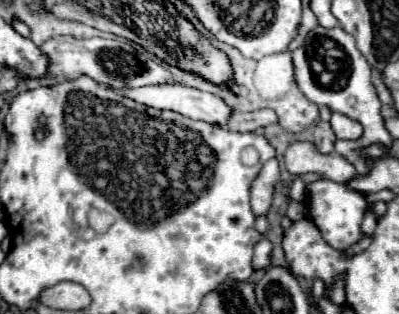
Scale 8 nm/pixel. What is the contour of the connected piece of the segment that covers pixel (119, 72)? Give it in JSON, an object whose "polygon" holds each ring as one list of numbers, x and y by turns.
{"polygon":[[65,35,65,37,53,37,45,41,39,49,43,55,47,55,47,61,49,61,45,77,55,81,89,75,97,83,113,87,115,91,125,91,129,87,179,83,179,79,171,71,171,65,167,65,165,61,159,61,159,57,153,53,143,53,135,49,135,45,125,39,113,39,113,37,111,39,103,39,103,37,77,39,77,37]]}

